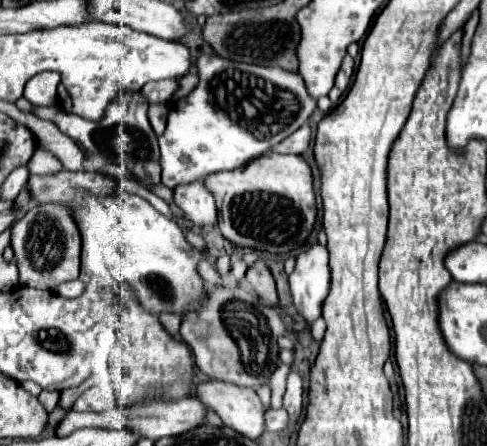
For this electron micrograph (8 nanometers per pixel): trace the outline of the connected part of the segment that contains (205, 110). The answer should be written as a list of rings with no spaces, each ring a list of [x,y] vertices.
[[[202,54],[196,60],[198,66],[198,84],[196,88],[176,98],[168,112],[168,122],[164,134],[158,138],[160,144],[160,162],[162,162],[162,184],[176,188],[194,180],[202,180],[208,174],[220,170],[234,170],[246,166],[250,160],[270,152],[272,146],[280,144],[292,132],[296,132],[314,112],[316,100],[308,94],[306,84],[300,74],[280,70],[278,66],[256,66],[226,60],[220,56]]]

